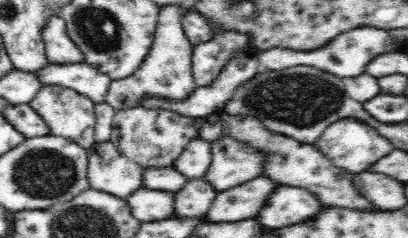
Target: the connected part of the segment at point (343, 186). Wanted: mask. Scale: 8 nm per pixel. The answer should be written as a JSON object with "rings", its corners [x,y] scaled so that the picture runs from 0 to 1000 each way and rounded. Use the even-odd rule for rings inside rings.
{"rings":[[[527,466],[517,483],[483,496],[483,513],[488,513],[488,567],[483,567],[488,584],[517,601],[544,567],[559,567],[586,597],[605,597],[627,634],[642,634],[647,651],[657,651],[650,668],[650,702],[645,702],[645,739],[684,765],[684,777],[748,786],[762,811],[772,811],[792,861],[811,861],[811,870],[870,878],[870,887],[931,882],[924,866],[904,857],[900,828],[875,803],[865,769],[865,735],[843,710],[821,702],[772,605],[738,601],[701,567],[659,550],[640,508],[615,483],[561,483],[551,466]]]}

